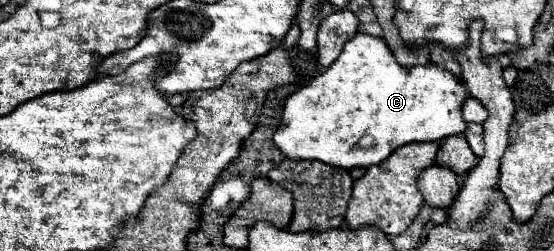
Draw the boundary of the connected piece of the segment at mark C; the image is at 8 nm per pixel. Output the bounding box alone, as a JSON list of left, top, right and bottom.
[273,33,467,169]

